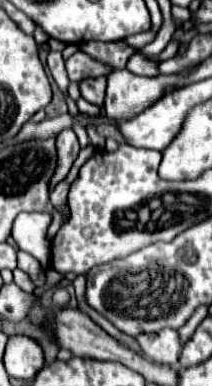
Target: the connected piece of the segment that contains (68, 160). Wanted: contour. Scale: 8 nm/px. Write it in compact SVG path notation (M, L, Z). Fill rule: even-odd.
M72 130L60 132L56 138L56 148L58 148L58 172L54 172L54 180L50 180L50 190L54 190L54 186L66 178L68 170L72 168L72 162L80 152L76 134Z

